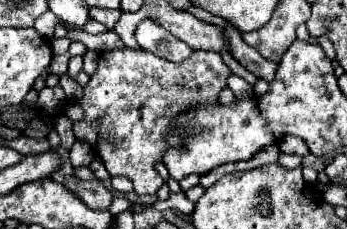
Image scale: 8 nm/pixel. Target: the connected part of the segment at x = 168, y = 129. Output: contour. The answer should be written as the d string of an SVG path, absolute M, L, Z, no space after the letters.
M116 48L98 54L98 70L90 78L88 86L84 88L84 98L80 100L86 120L74 124L74 134L78 140L86 140L94 146L96 156L104 162L110 176L126 176L134 182L134 192L142 194L156 194L156 190L164 184L162 176L156 172L154 164L162 160L166 148L178 142L178 134L174 130L174 118L184 112L192 110L196 104L214 104L218 102L220 90L226 86L230 76L230 68L222 62L218 52L196 50L192 58L174 64L164 58L154 56L146 50L130 50L130 48Z

